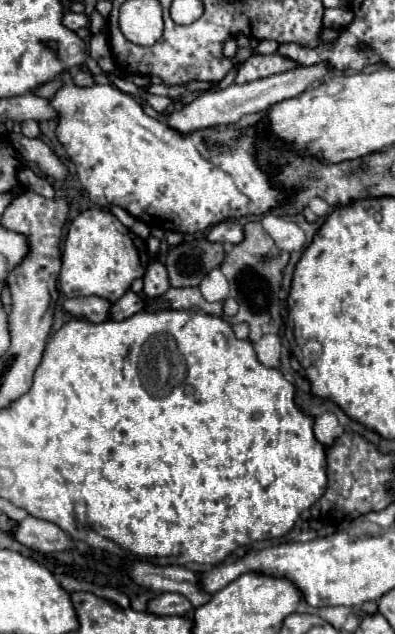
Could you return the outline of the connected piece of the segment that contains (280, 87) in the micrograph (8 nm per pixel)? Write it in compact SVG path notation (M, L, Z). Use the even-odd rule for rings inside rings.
M317 64L317 66L307 66L307 68L293 68L293 70L287 70L283 74L267 76L267 78L261 78L261 80L255 80L255 82L247 82L247 84L231 84L231 86L227 86L223 90L217 90L217 92L205 92L203 96L199 96L191 104L183 106L181 110L175 110L169 116L167 124L171 128L179 130L181 134L195 132L197 128L213 128L213 126L237 124L241 120L241 116L245 116L245 114L267 112L269 106L299 96L303 90L307 90L307 88L315 86L315 82L323 80L327 76L327 72L331 72L327 68L327 64Z

